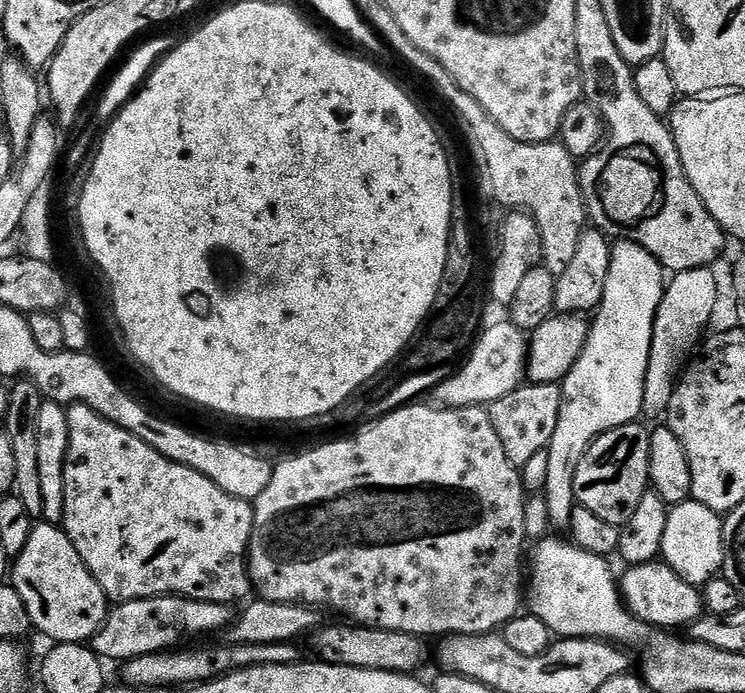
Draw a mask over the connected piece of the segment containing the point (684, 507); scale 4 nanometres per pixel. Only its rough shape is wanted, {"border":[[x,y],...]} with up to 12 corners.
{"border":[[691,498],[668,513],[662,560],[686,582],[724,567],[721,513]]}

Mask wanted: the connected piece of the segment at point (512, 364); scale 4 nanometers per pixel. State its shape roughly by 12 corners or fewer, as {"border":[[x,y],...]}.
{"border":[[479,333],[465,364],[437,386],[445,408],[487,406],[520,387],[525,333]]}

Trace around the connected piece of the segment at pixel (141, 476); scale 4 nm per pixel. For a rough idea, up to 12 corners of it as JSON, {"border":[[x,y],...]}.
{"border":[[69,404],[62,527],[109,601],[253,591],[253,505]]}

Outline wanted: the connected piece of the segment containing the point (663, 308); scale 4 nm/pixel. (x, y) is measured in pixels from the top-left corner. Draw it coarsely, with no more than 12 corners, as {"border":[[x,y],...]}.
{"border":[[713,269],[677,273],[651,338],[641,417],[657,423],[718,302]]}

